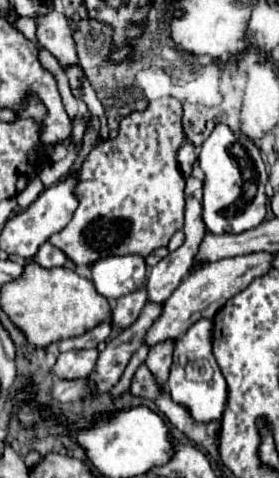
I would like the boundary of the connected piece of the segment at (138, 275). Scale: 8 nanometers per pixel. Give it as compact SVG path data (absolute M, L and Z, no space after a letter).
M107 256L89 266L97 292L105 298L121 298L143 286L147 264L143 256Z

